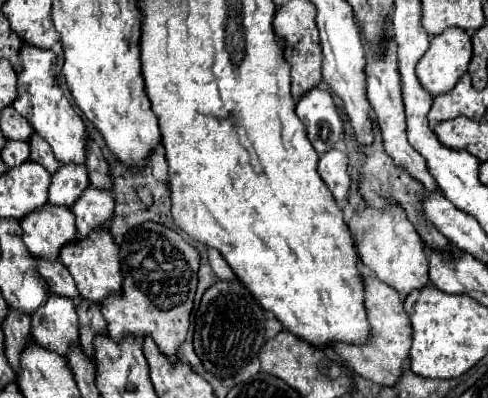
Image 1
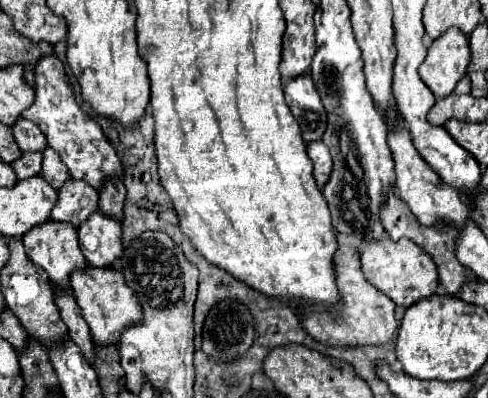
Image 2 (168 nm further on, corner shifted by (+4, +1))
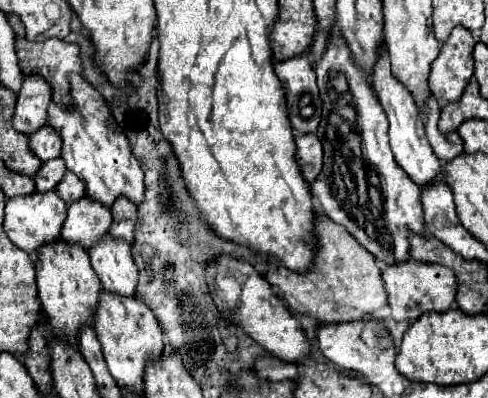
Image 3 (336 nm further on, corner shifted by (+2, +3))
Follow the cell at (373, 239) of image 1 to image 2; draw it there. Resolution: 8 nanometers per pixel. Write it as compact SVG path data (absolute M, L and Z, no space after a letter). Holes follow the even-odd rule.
M384 234L380 240L360 240L358 250L360 250L362 272L366 280L370 280L372 286L376 286L388 298L392 298L396 306L408 308L416 300L428 298L434 294L436 284L438 284L436 264L422 248L418 248L408 238L394 242L388 234Z

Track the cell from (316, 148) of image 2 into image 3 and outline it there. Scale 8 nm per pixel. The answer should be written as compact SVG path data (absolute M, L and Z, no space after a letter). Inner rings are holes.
M316 134L296 136L296 162L306 182L312 182L322 170L322 144Z

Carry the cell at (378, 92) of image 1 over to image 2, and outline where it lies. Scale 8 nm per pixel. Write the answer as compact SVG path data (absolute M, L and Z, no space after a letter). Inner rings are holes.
M402 124L402 130L388 130L388 146L392 150L396 172L396 194L408 204L412 214L426 226L434 224L436 220L446 220L454 226L460 226L468 218L468 206L462 202L462 196L456 190L452 190L450 186L442 186L438 174L434 174L434 170L430 170L430 166L422 162L422 156L414 148L406 124Z

